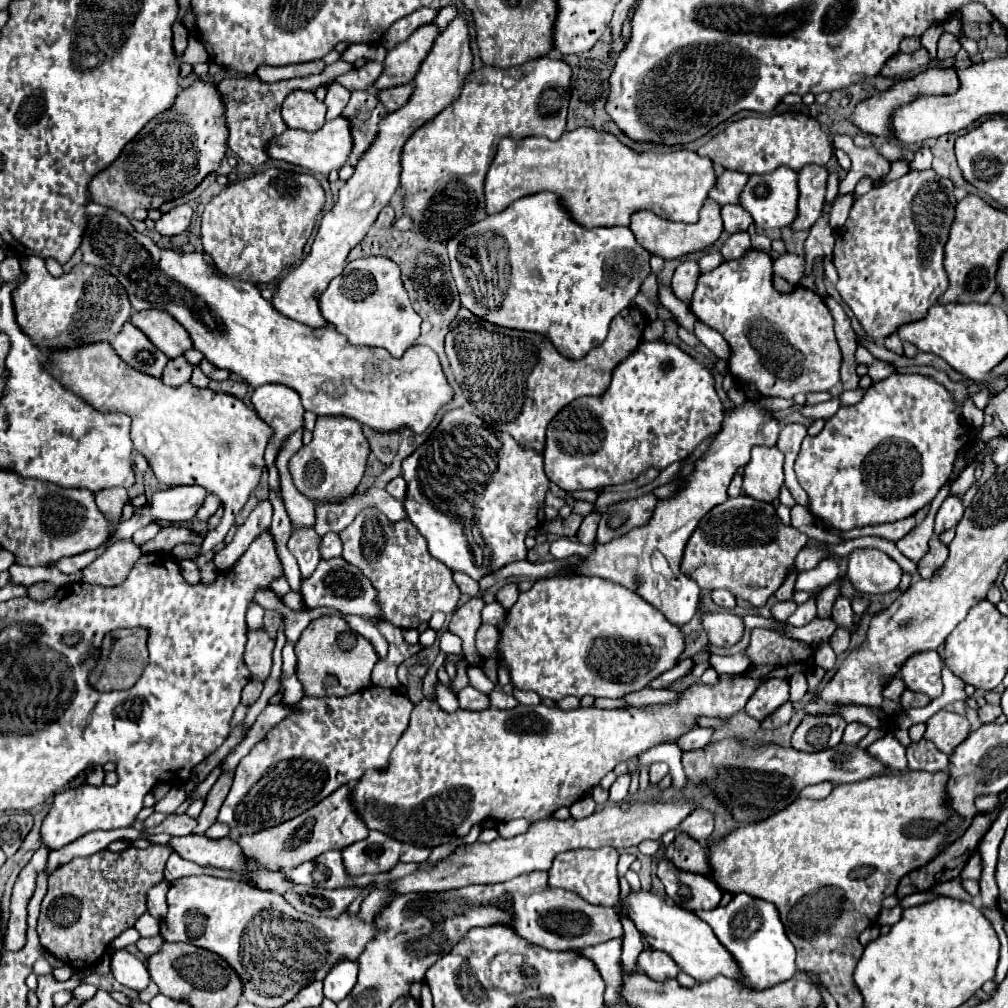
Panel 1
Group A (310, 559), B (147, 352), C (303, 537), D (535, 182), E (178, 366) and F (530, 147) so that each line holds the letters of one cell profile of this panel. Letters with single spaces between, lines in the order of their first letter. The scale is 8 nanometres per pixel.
A C
B
D F
E

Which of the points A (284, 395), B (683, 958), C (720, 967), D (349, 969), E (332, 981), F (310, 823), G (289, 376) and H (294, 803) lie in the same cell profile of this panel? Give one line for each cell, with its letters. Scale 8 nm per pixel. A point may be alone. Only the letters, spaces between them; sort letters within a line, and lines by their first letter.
A
B C
D E
F
G
H

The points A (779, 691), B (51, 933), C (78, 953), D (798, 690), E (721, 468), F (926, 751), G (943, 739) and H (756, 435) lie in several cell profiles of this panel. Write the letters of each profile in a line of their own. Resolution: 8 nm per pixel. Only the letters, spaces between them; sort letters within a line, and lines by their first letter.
A
B C
D
E H
F
G

